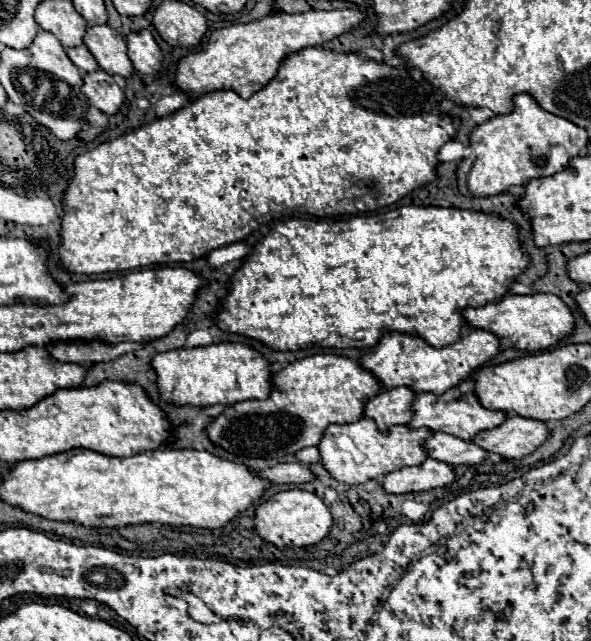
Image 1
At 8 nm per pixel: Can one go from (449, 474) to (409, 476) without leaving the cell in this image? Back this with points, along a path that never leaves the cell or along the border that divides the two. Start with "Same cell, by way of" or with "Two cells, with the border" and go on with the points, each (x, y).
Same cell, by way of (430, 479)

